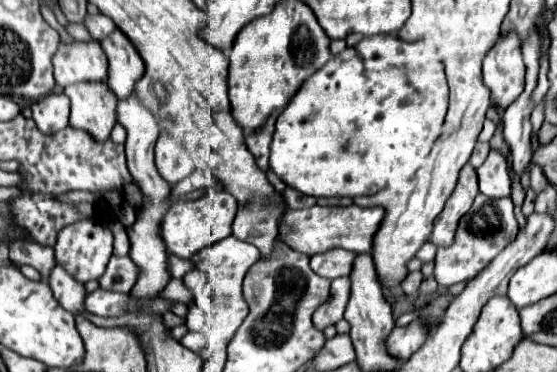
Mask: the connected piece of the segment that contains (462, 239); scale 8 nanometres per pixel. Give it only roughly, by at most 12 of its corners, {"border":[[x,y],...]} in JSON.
{"border":[[478,193],[454,243],[440,287],[476,277],[518,233],[514,205]]}

